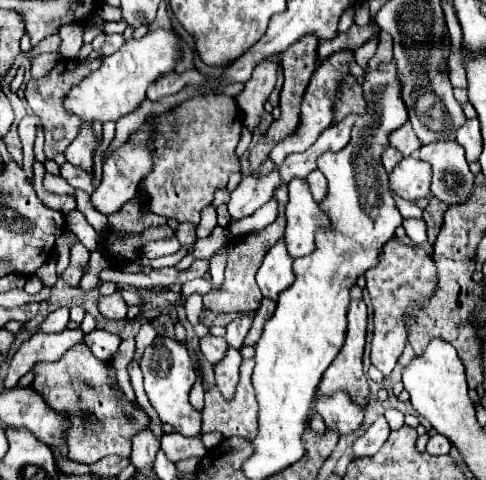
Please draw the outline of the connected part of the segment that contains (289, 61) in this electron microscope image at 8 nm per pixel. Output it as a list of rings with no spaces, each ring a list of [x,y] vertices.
[[[315,34],[303,36],[303,40],[297,40],[293,44],[293,48],[287,48],[287,52],[283,52],[283,56],[281,56],[281,66],[285,70],[285,84],[283,84],[283,90],[281,90],[281,106],[279,106],[281,108],[281,118],[275,120],[269,126],[269,130],[261,136],[261,140],[249,152],[249,164],[251,164],[251,174],[253,176],[259,174],[259,168],[267,160],[271,148],[275,148],[275,144],[279,144],[279,140],[283,140],[283,136],[291,136],[291,132],[295,132],[295,124],[299,124],[299,100],[303,100],[303,92],[307,90],[311,74],[315,72],[317,46],[319,46],[319,38]]]

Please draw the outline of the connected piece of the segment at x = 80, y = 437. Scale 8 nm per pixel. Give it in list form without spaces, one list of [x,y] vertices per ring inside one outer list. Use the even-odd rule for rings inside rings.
[[[79,342],[69,348],[57,362],[39,362],[33,370],[33,388],[53,410],[69,414],[71,428],[67,432],[67,444],[71,460],[79,464],[95,464],[109,454],[131,454],[131,438],[137,430],[149,426],[149,418],[143,410],[135,410],[131,402],[113,388],[115,370],[109,362],[97,360],[93,352],[83,342]]]

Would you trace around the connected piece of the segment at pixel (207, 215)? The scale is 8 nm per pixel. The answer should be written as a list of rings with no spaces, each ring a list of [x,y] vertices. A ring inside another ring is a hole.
[[[211,204],[201,212],[201,220],[196,226],[197,238],[206,238],[215,226],[217,226],[217,212],[216,208]]]

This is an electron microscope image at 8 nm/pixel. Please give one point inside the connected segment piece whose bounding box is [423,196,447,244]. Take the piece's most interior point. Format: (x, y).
(433, 214)

